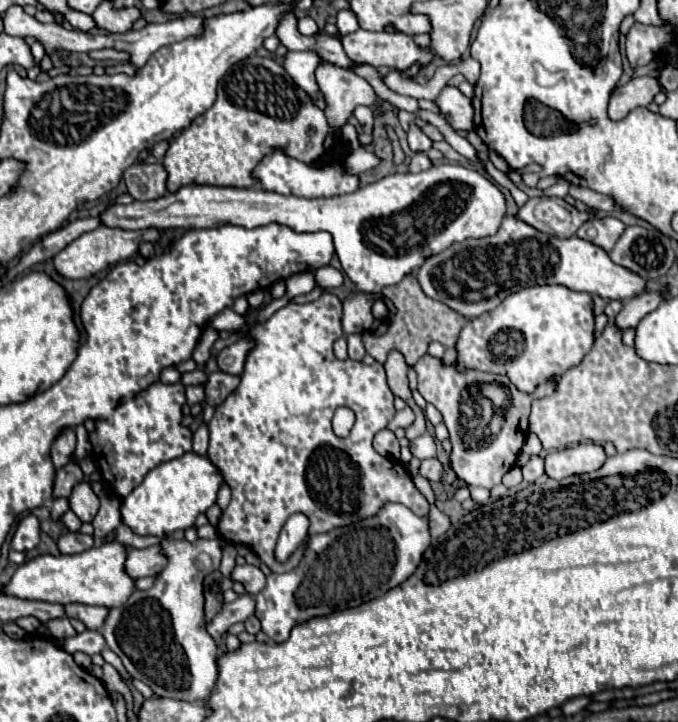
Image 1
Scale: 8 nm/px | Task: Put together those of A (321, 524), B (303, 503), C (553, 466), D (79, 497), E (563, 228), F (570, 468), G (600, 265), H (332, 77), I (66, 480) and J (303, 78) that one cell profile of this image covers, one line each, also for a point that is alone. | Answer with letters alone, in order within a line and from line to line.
A B
C F
D
E
G
H
I
J

